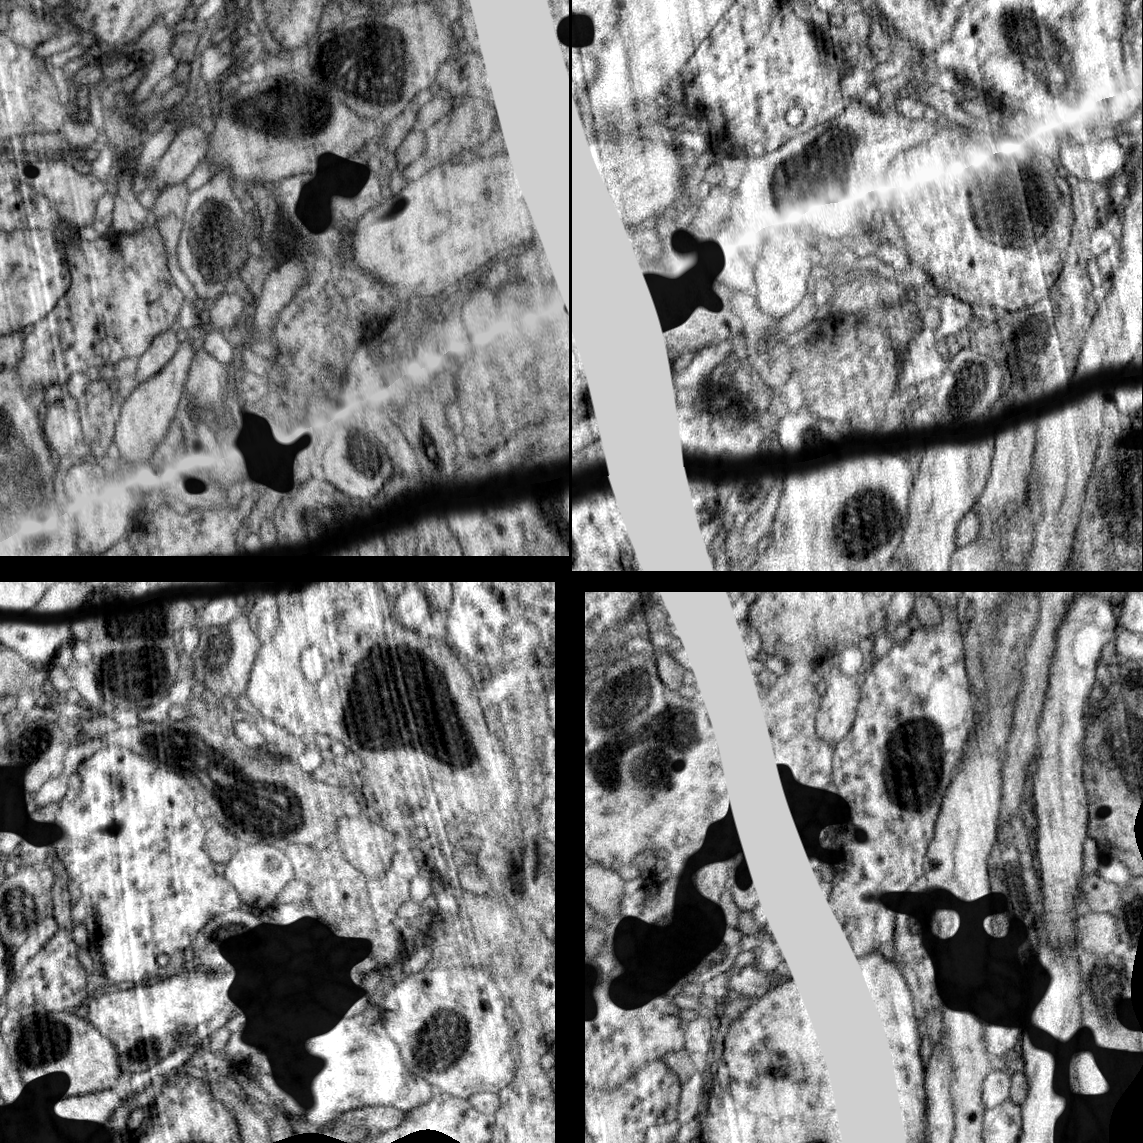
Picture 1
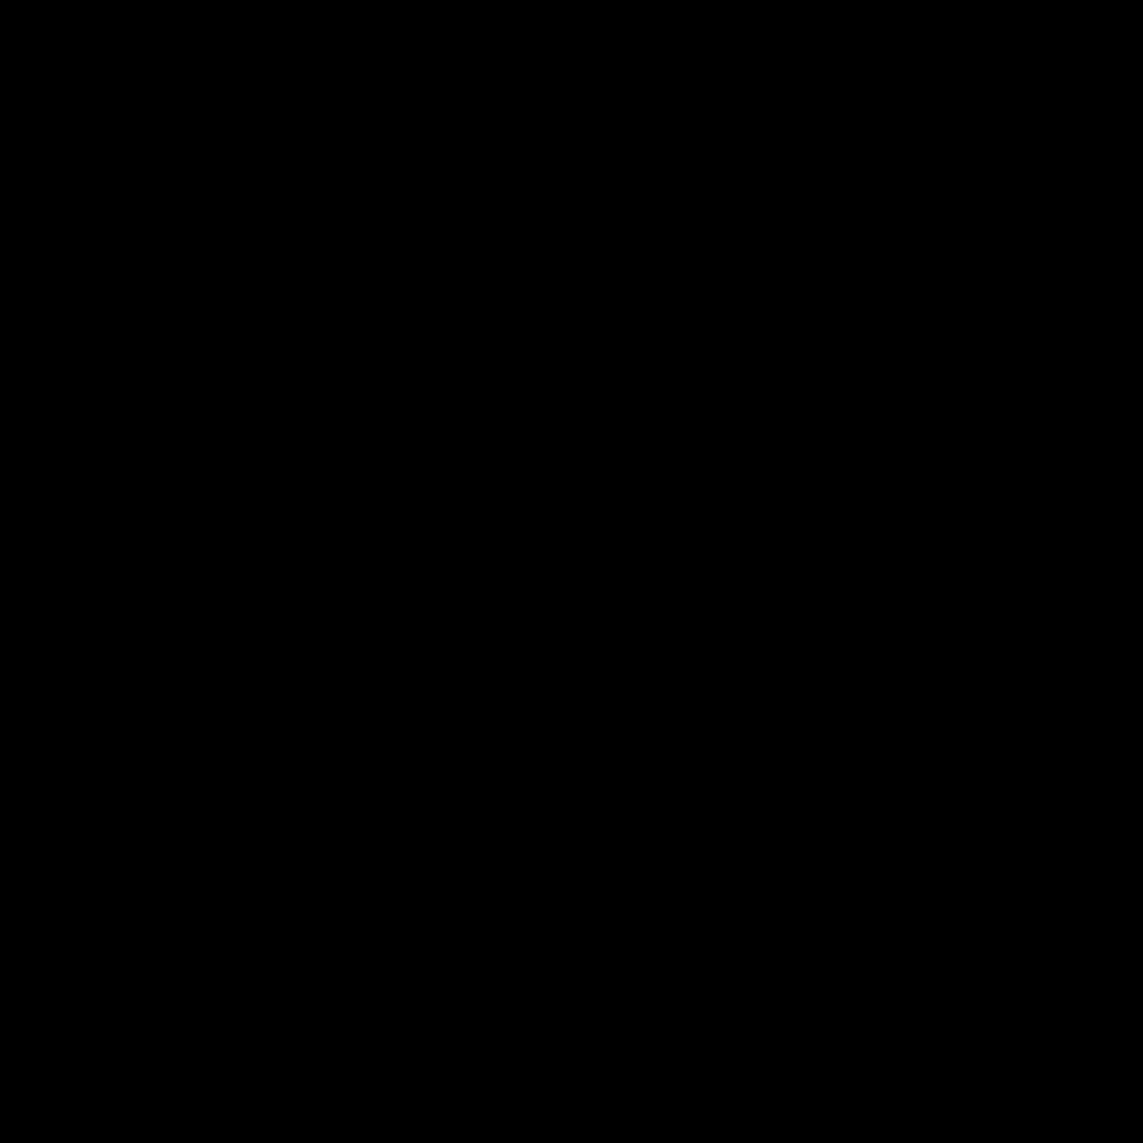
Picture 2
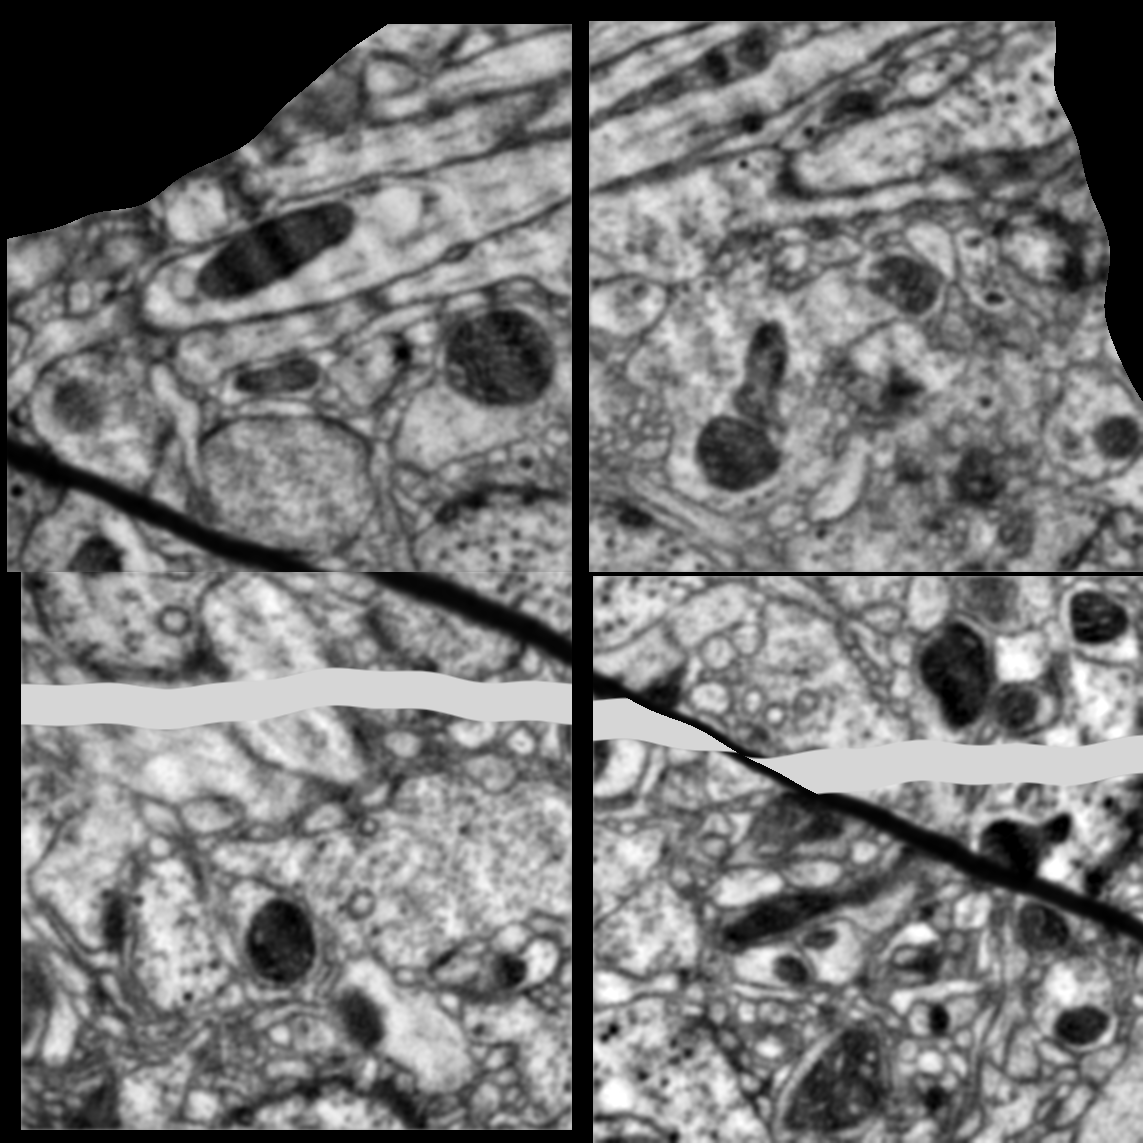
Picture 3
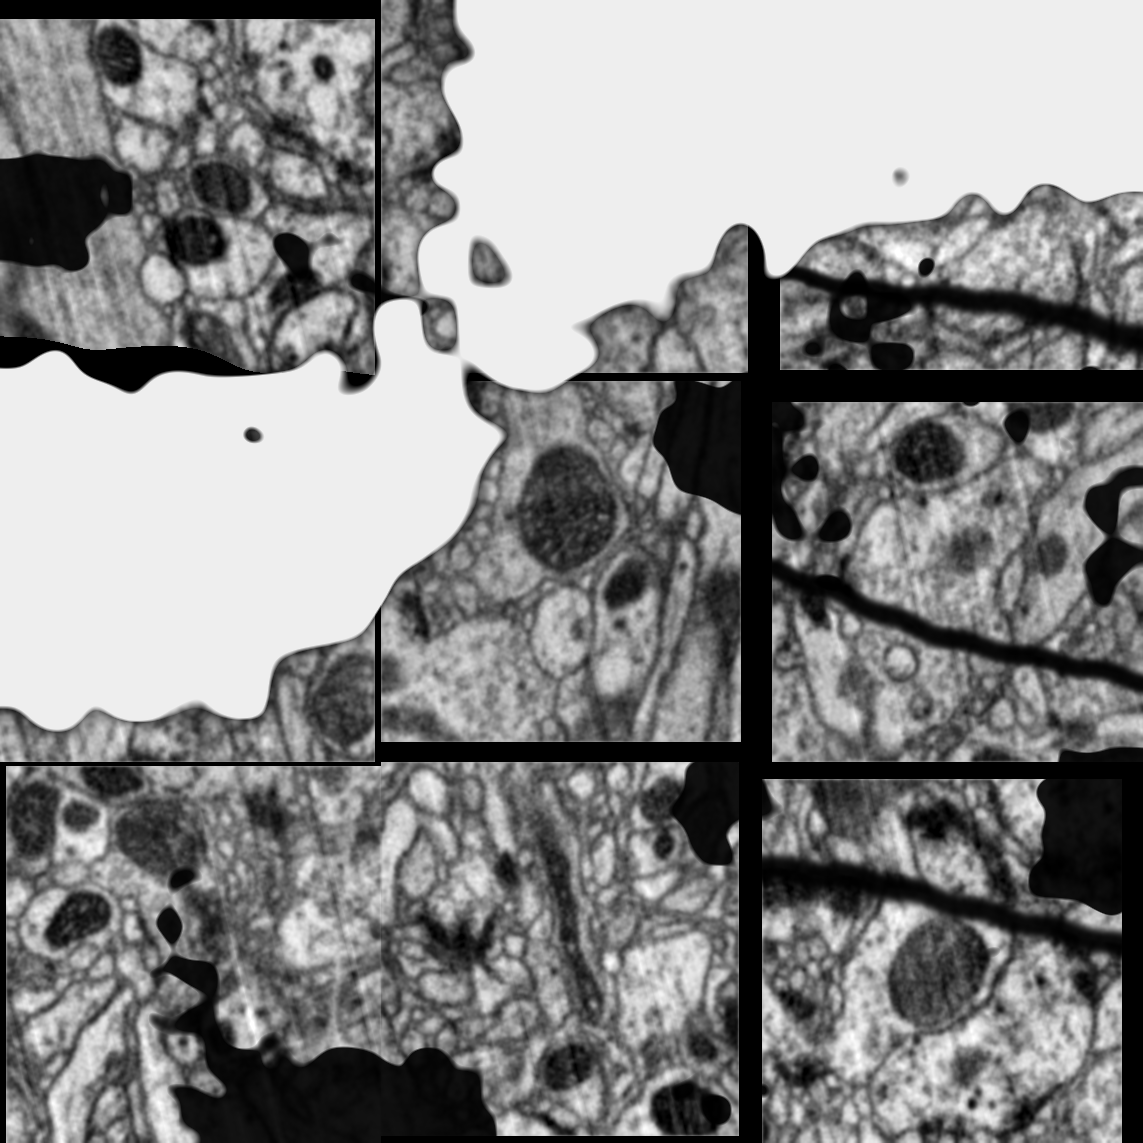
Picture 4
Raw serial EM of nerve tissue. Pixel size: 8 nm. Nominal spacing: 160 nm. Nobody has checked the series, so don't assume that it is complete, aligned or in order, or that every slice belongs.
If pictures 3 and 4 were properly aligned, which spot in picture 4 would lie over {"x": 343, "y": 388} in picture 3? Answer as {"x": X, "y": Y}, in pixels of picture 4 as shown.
{"x": 1057, "y": 347}

